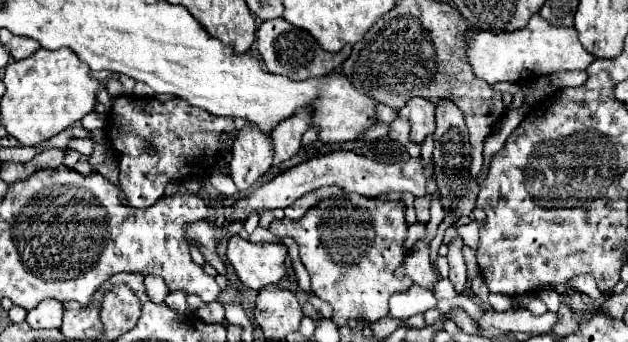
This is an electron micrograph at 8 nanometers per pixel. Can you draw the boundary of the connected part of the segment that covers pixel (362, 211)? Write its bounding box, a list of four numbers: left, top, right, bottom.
[270,193,412,325]

